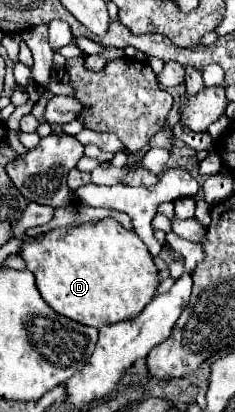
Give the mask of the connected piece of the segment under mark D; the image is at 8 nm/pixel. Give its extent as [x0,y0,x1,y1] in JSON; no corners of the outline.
[19,219,161,329]

